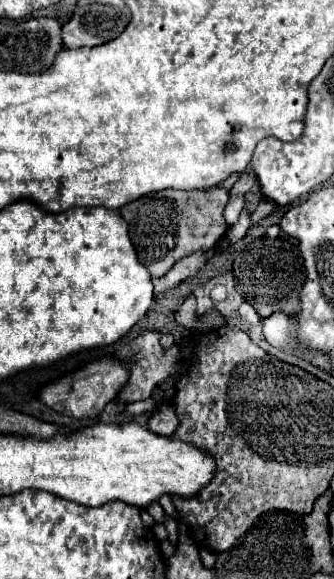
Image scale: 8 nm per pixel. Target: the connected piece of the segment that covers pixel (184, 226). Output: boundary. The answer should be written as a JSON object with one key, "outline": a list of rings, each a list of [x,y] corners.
{"outline":[[[223,187],[207,191],[157,191],[149,193],[121,209],[123,219],[129,225],[129,237],[135,245],[141,265],[151,277],[163,277],[177,261],[193,255],[207,253],[225,237],[227,223],[223,209],[229,201],[229,193]]]}

